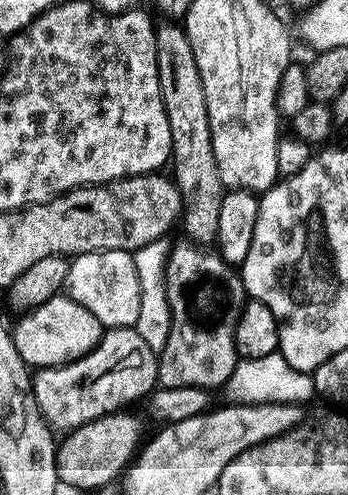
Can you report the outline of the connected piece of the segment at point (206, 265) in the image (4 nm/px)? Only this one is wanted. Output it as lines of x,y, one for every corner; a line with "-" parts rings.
181,241
172,250
166,272
166,290
169,292
169,309
173,312
173,324
167,337
167,345
160,351
157,361
157,381
161,387
197,387
212,392
213,387
224,388
236,372
239,356
233,331
241,316
241,308
247,302
247,292
241,276
220,255
196,245

